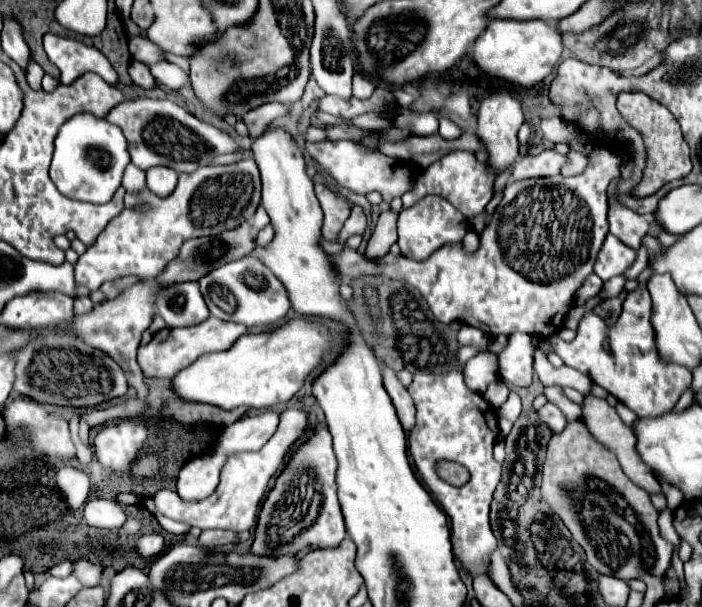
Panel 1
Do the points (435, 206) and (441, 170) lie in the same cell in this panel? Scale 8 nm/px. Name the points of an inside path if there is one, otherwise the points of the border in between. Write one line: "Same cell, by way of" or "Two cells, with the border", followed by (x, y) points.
Two cells, with the border (404, 207), (410, 208), (420, 199), (436, 194), (452, 203), (469, 220)

